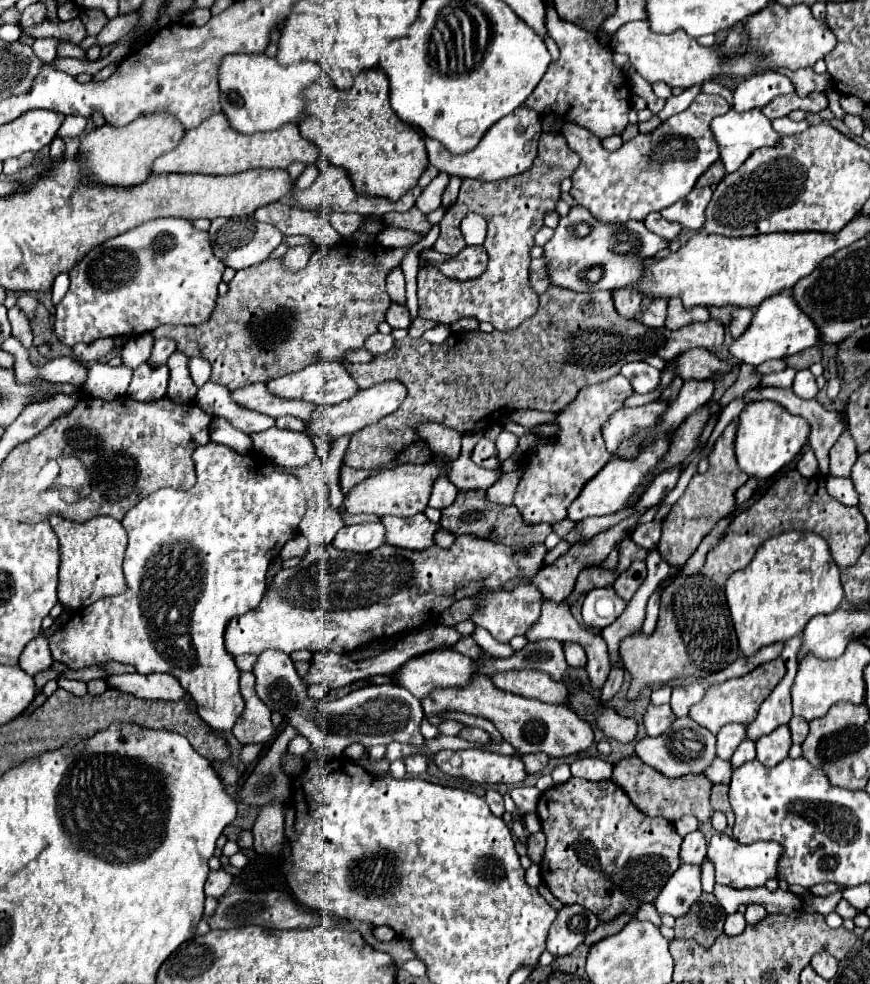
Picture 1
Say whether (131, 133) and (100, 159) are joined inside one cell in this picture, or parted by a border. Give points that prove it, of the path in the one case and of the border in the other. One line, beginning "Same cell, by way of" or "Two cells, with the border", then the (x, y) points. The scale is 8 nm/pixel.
Same cell, by way of (116, 146)

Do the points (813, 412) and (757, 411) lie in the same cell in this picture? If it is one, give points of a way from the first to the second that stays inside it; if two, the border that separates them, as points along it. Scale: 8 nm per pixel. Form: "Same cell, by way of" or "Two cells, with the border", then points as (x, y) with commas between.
Two cells, with the border (747, 403), (769, 400), (779, 404), (790, 414), (805, 418), (809, 424), (807, 446)

